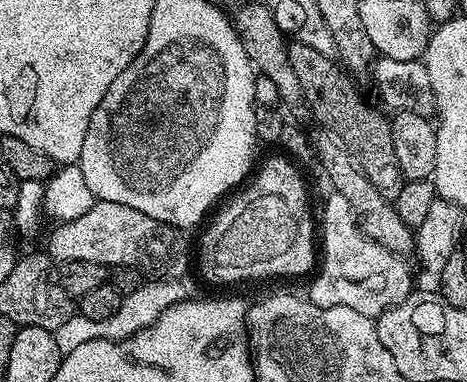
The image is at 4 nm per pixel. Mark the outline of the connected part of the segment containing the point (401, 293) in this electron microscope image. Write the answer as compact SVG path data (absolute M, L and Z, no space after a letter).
M328 195L323 203L323 223L321 219L321 262L317 267L319 276L311 283L310 301L313 305L341 305L357 309L357 313L378 317L411 295L413 284L411 271L407 268L408 260L365 237L344 195Z

